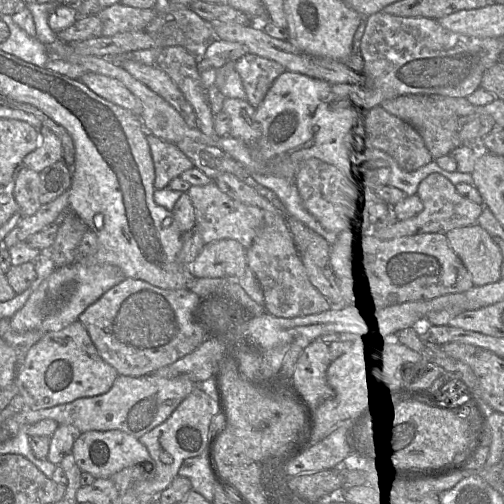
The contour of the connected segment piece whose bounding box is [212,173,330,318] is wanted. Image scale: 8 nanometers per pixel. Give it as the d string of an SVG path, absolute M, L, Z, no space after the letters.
M224 173L212 181L231 199L257 207L264 212L263 224L258 229L251 246L246 249L246 259L248 268L262 288L266 312L274 317L293 318L330 309L330 302L313 287L308 279L283 213L277 211L268 200L231 173Z

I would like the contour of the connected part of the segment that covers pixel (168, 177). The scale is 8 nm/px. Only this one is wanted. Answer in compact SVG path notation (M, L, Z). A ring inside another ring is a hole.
M151 133L146 135L155 167L155 189L164 189L174 178L194 167L193 162L174 143Z

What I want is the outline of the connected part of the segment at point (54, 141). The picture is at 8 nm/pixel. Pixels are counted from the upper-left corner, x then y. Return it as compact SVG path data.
M42 126L39 146L24 158L24 166L42 172L46 167L63 159L63 146L59 137L50 129Z

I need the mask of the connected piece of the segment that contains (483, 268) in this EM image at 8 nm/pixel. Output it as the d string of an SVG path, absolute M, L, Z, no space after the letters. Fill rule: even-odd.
M478 223L446 233L453 251L470 273L475 286L499 281L503 263L500 248Z

